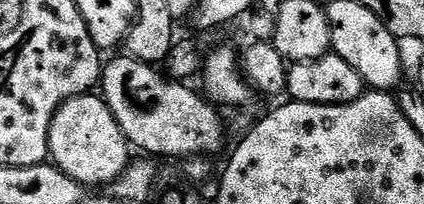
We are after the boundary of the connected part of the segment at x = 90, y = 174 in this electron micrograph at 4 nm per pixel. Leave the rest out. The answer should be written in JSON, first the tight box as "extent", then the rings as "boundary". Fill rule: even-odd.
{"extent":[48,93,130,188],"boundary":[[[89,93],[87,95],[79,95],[70,101],[66,101],[56,110],[56,116],[50,125],[48,153],[51,162],[55,164],[55,166],[60,167],[62,173],[74,177],[74,181],[83,183],[89,188],[100,187],[103,183],[105,183],[105,185],[115,183],[116,178],[121,175],[129,165],[130,156],[128,156],[128,151],[130,152],[128,139],[122,133],[118,121],[114,121],[114,113],[110,113],[110,109],[105,105],[103,98],[101,98],[99,94]]]}

